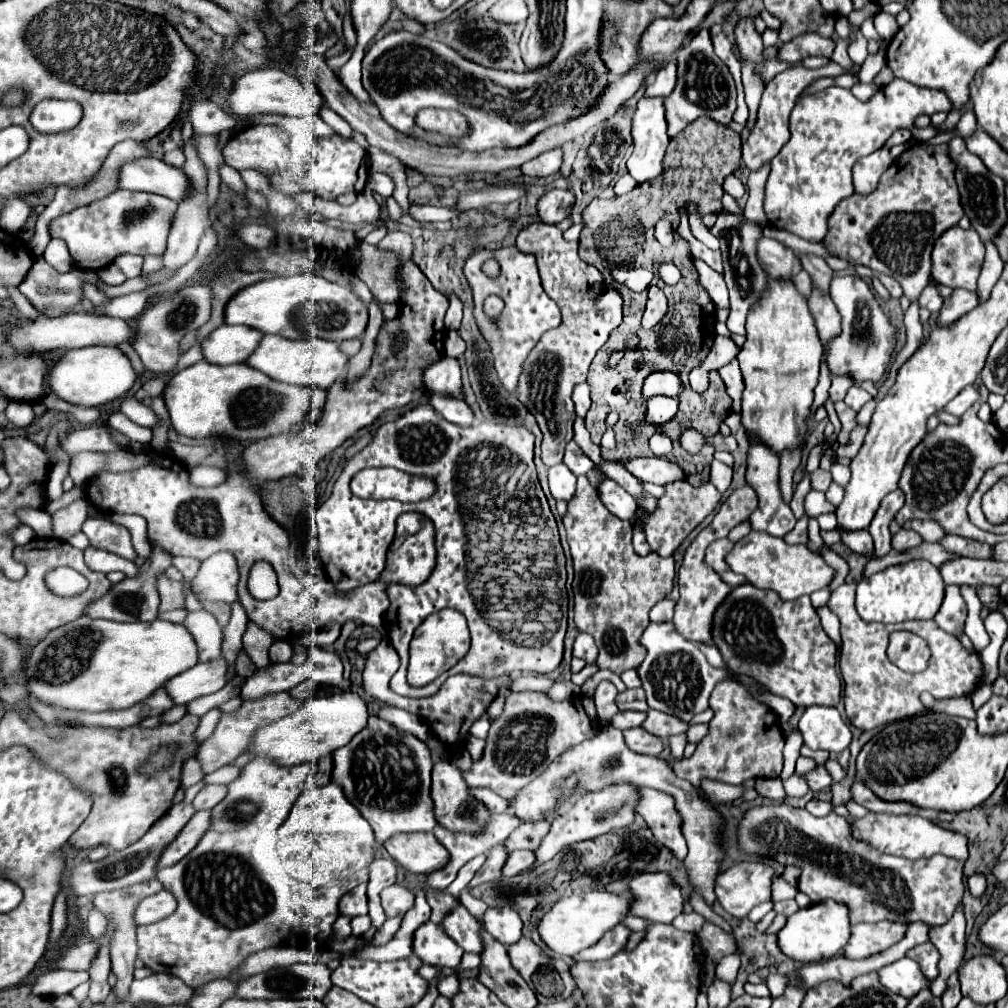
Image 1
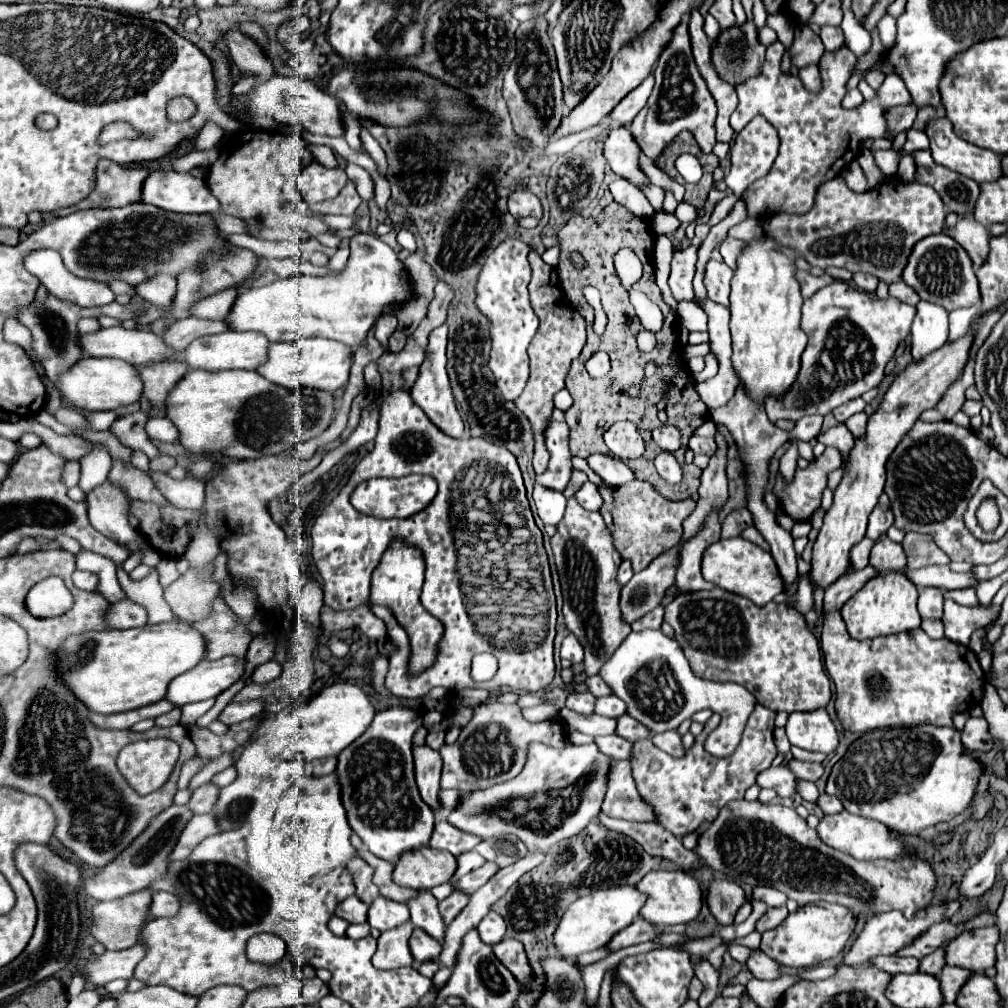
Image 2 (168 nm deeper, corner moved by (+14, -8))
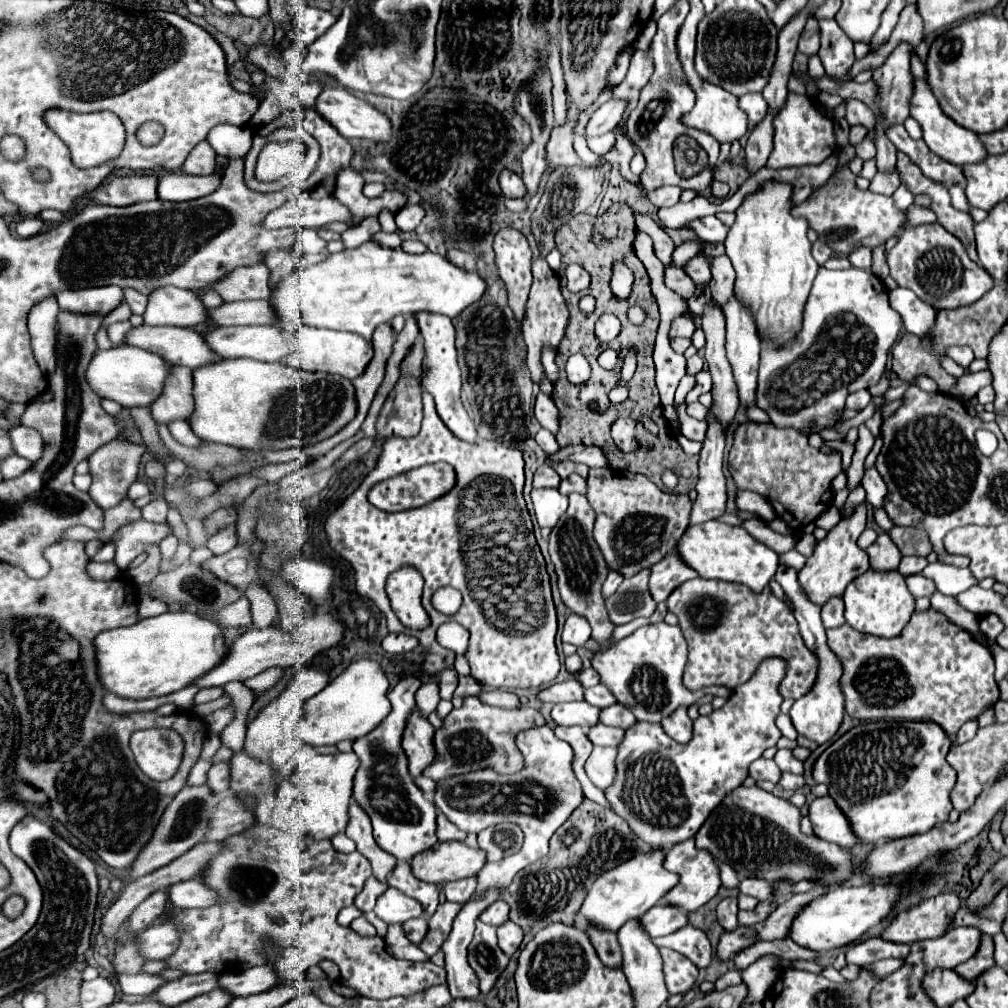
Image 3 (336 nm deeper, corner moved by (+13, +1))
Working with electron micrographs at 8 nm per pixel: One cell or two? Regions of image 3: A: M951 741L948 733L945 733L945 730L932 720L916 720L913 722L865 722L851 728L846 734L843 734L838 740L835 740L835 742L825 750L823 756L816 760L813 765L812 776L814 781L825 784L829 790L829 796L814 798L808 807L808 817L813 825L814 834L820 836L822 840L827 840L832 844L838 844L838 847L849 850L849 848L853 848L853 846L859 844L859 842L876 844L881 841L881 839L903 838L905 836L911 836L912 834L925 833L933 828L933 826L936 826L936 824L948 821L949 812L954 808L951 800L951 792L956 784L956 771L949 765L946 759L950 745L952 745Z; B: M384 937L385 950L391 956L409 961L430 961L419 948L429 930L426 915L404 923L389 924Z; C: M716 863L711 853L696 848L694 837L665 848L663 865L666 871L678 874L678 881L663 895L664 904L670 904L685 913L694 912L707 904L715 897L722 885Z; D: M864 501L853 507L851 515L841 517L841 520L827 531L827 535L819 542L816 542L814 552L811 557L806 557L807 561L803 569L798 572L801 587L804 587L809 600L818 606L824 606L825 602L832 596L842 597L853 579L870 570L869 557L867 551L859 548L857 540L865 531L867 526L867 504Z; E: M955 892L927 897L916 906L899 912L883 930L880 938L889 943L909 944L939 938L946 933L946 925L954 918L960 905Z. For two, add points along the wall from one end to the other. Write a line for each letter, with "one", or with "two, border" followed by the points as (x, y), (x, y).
A: two, border (830, 795), (848, 818), (852, 830), (860, 841)
B: two, border (402, 923), (401, 925), (406, 936), (418, 945)
C: one
D: one
E: one

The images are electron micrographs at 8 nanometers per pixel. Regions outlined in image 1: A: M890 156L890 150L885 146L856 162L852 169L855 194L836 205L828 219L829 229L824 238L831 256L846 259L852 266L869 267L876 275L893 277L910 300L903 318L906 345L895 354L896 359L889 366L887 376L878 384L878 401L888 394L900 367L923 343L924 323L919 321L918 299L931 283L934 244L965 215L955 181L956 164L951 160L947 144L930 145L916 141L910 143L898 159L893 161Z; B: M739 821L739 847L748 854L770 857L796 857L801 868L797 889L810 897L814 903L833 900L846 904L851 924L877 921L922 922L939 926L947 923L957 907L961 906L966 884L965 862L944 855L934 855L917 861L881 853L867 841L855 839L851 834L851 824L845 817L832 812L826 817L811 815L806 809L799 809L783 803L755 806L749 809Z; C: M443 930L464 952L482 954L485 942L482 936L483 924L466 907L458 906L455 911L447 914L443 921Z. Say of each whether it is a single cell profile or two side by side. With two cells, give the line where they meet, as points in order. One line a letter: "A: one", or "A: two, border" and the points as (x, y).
A: two, border (893, 161), (879, 177), (874, 190), (865, 194), (855, 194)
B: one
C: one

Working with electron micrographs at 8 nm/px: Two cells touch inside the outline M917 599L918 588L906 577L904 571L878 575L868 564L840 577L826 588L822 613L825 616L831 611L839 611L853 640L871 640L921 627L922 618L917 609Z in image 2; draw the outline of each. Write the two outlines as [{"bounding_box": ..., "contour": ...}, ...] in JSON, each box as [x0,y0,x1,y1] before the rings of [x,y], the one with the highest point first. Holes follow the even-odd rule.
[{"bounding_box":[823,564,877,616],"contour":[[[868,564],[862,569],[847,573],[847,575],[840,577],[840,579],[832,583],[824,591],[823,616],[831,611],[842,610],[842,606],[845,605],[846,601],[850,600],[869,579],[872,579],[876,575],[877,573],[875,573],[873,567]]]},{"bounding_box":[839,571,922,640],"contour":[[[904,571],[877,574],[846,601],[839,612],[853,640],[871,640],[921,627],[922,618],[917,609],[917,599],[918,588],[906,577]]]}]

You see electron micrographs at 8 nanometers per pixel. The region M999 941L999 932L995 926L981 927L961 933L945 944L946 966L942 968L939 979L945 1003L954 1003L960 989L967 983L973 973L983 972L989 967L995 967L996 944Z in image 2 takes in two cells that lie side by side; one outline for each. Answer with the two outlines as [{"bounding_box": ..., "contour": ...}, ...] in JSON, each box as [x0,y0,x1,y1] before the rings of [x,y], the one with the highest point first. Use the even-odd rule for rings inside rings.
[{"bounding_box":[945,926,999,973],"contour":[[[995,926],[981,927],[961,933],[945,944],[946,966],[969,969],[973,973],[995,967],[999,932]]]},{"bounding_box":[938,966,972,1003],"contour":[[[944,966],[938,976],[945,1003],[954,1003],[960,989],[972,976],[972,971],[961,967]]]}]

